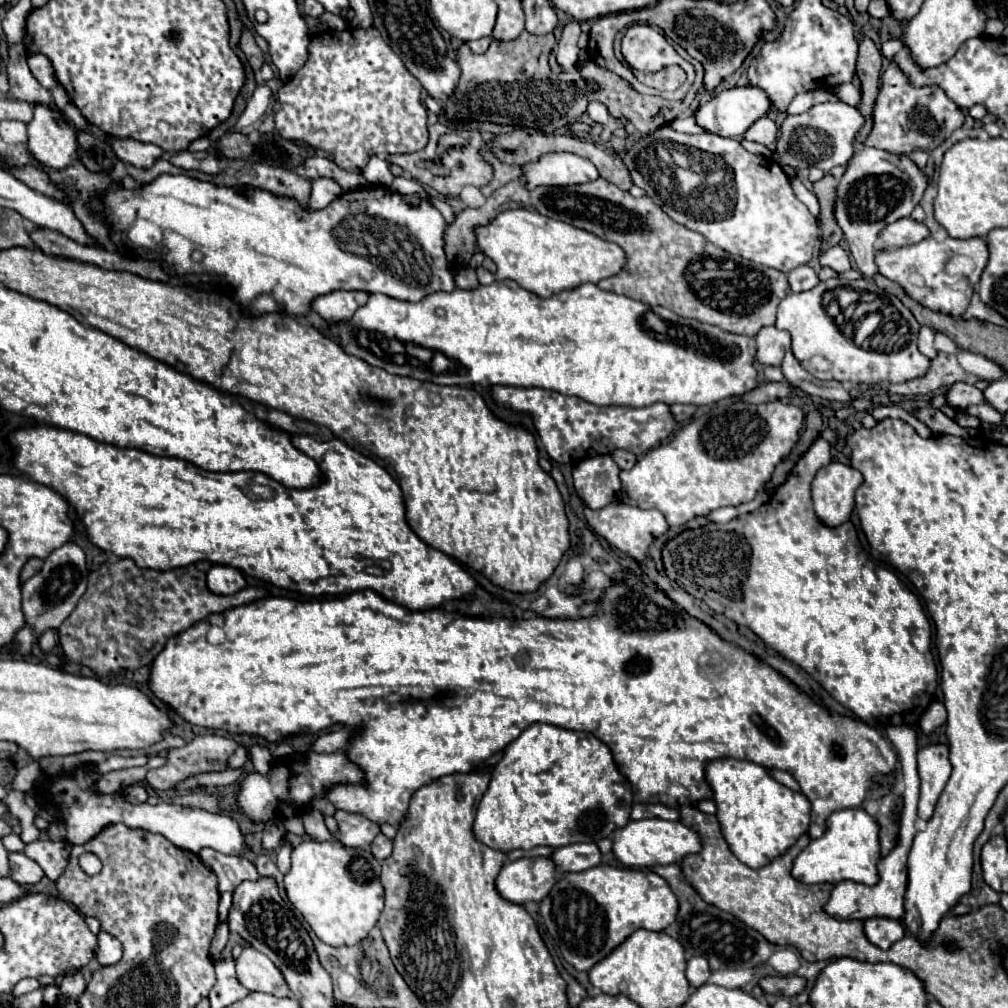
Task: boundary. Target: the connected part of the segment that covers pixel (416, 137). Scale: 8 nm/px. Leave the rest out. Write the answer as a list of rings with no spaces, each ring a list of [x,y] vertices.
[[[377,28],[327,30],[313,40],[317,42],[309,44],[309,60],[305,66],[277,92],[281,110],[275,114],[275,128],[283,138],[331,154],[333,162],[343,170],[363,170],[373,154],[407,154],[425,148],[429,132],[427,110],[421,102],[421,84],[409,74]]]

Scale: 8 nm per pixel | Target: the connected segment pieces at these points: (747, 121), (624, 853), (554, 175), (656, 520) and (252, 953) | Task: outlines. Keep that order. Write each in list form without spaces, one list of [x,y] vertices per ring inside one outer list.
[[[735,86],[731,90],[723,90],[719,92],[715,98],[711,98],[709,102],[705,102],[703,106],[699,106],[695,110],[695,122],[705,128],[711,134],[717,136],[729,136],[729,138],[739,138],[745,134],[745,130],[759,118],[767,116],[771,106],[771,100],[767,98],[767,94],[759,88],[751,88],[751,86]]]
[[[647,818],[647,820],[631,820],[621,830],[613,832],[613,854],[615,858],[629,868],[651,868],[657,864],[675,864],[681,862],[683,856],[695,854],[701,850],[701,838],[697,832],[689,830],[681,822]]]
[[[569,152],[545,154],[539,158],[539,162],[527,164],[523,168],[523,182],[527,188],[573,186],[599,178],[597,168],[589,160]]]
[[[614,501],[600,510],[592,510],[583,506],[585,510],[586,522],[597,532],[599,536],[603,536],[612,547],[617,548],[621,552],[627,552],[633,560],[637,558],[637,562],[641,562],[648,552],[648,548],[653,540],[664,534],[668,530],[668,524],[665,517],[659,514],[657,510],[641,510],[641,508],[629,506],[620,501]]]
[[[253,946],[243,948],[241,956],[235,960],[235,968],[239,982],[251,992],[267,992],[279,998],[291,996],[291,990],[287,988],[287,982],[277,966]]]

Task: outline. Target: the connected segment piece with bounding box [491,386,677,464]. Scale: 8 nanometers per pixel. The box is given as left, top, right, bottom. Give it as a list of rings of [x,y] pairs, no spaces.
[[[493,386],[491,394],[503,406],[529,412],[533,416],[541,442],[547,448],[547,454],[553,460],[565,462],[565,464],[575,464],[595,454],[611,454],[617,448],[623,448],[641,456],[649,448],[657,446],[661,440],[665,440],[677,428],[677,422],[669,412],[669,406],[663,402],[643,406],[643,408],[595,406],[581,398],[563,396],[553,390],[509,388],[509,386]]]

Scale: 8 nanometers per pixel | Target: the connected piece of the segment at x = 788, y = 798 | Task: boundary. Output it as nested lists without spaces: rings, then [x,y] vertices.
[[[717,758],[705,766],[705,780],[713,790],[717,820],[725,842],[733,854],[749,868],[761,868],[781,856],[795,840],[807,832],[809,800],[771,778],[769,770],[735,758]]]

